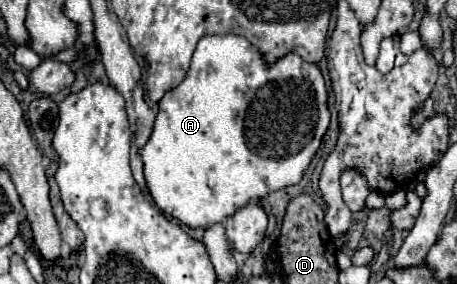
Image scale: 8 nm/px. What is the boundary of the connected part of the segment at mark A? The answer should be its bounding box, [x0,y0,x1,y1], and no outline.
[140,35,330,229]

